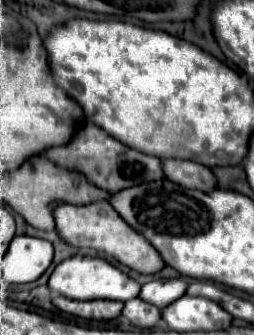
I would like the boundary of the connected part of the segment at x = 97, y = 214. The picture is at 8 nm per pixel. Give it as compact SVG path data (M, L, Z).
M94 201L88 205L72 205L72 203L60 203L52 211L54 223L56 223L56 233L58 237L80 249L96 249L100 253L106 253L114 259L118 259L122 265L138 271L138 273L156 273L164 267L162 257L158 251L134 229L122 221L122 217L110 207L108 201Z

